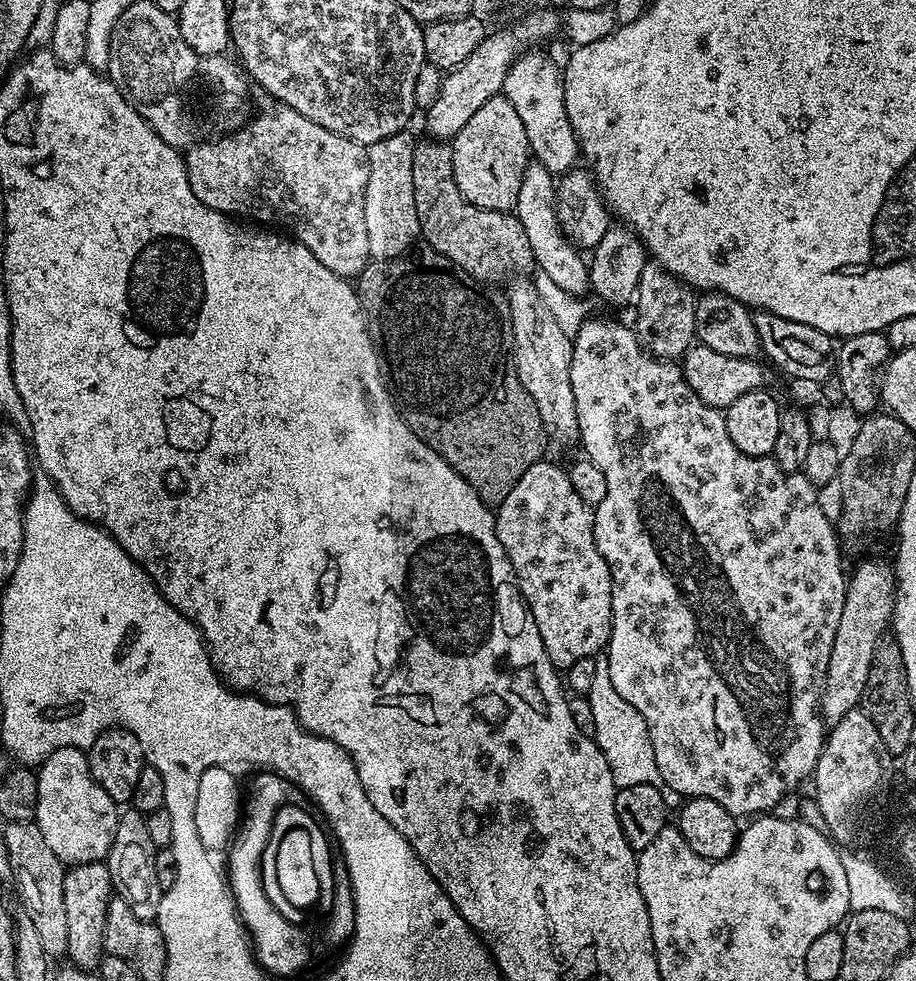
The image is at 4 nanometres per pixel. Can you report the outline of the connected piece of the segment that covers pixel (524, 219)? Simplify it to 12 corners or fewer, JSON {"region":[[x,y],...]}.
{"region":[[529,159],[514,215],[535,267],[572,295],[589,261],[560,230],[554,174]]}

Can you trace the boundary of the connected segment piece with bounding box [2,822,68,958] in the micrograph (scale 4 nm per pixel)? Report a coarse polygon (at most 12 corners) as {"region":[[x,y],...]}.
{"region":[[35,822],[5,832],[15,891],[49,957],[68,950],[65,865]]}

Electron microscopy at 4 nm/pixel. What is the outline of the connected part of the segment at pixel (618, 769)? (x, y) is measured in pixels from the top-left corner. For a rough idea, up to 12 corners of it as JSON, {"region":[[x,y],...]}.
{"region":[[595,657],[587,699],[593,737],[617,789],[649,784],[669,809],[646,722]]}

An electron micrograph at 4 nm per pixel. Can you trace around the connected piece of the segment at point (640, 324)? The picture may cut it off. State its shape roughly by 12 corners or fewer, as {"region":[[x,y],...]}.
{"region":[[655,262],[634,297],[634,331],[657,360],[696,340],[697,293]]}

